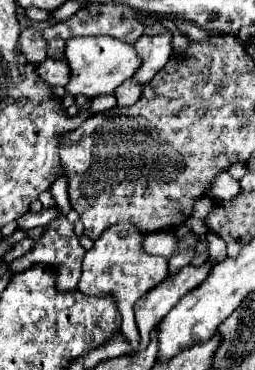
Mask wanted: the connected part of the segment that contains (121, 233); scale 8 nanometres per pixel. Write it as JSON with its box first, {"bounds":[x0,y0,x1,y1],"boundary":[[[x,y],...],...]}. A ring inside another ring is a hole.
{"bounds":[79,221,167,347],"boundary":[[[123,221],[117,225],[111,225],[101,233],[101,237],[95,241],[95,245],[85,253],[83,259],[83,275],[79,279],[79,291],[85,295],[107,295],[111,293],[117,301],[117,309],[121,313],[121,333],[131,345],[135,347],[139,343],[139,331],[133,317],[133,305],[137,299],[141,299],[145,293],[149,293],[153,287],[157,287],[167,275],[167,259],[165,257],[153,257],[141,249],[147,233],[141,233],[135,229],[133,223]]]}

